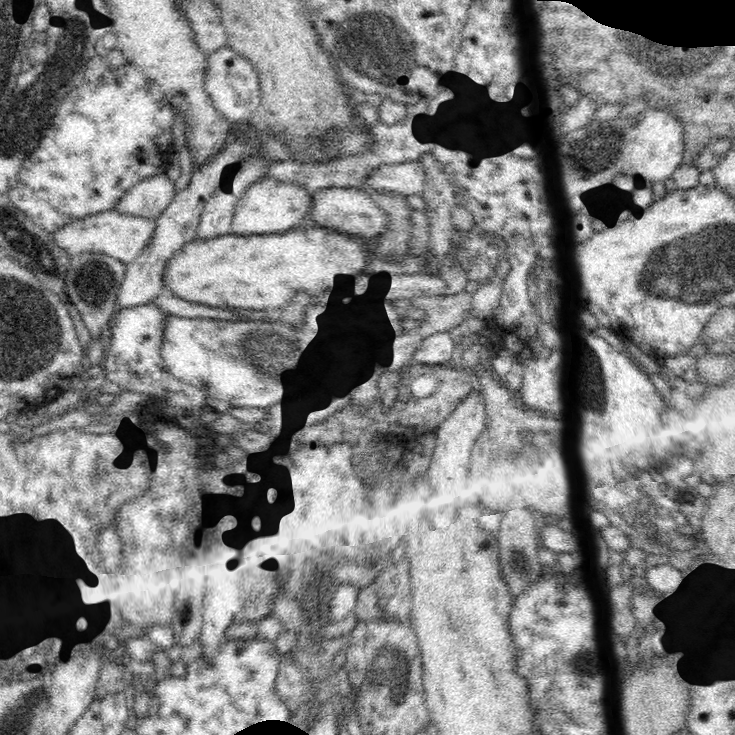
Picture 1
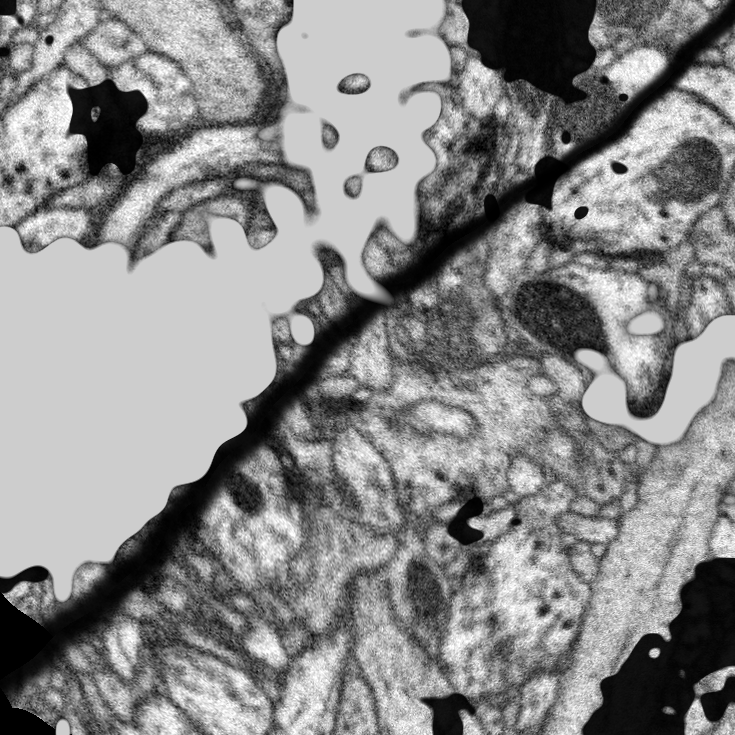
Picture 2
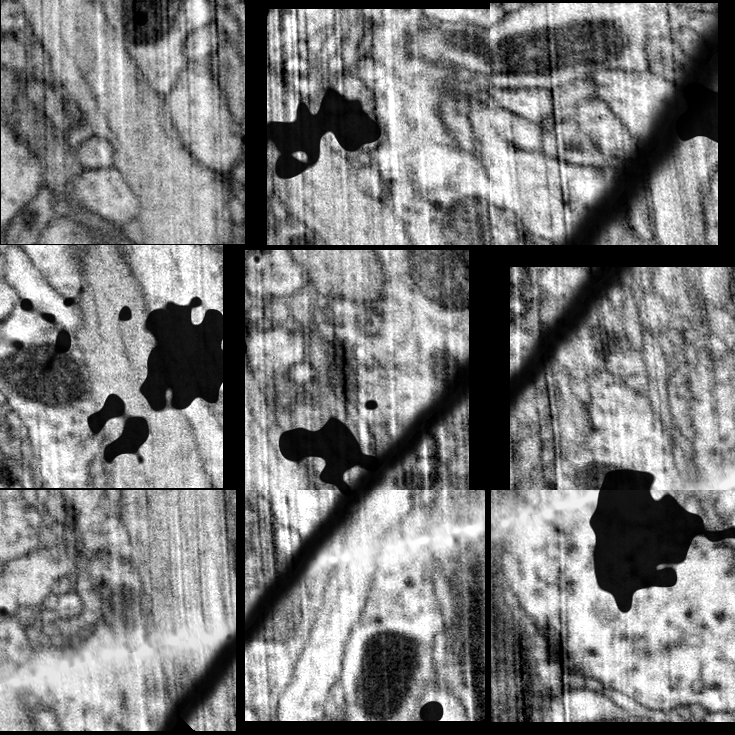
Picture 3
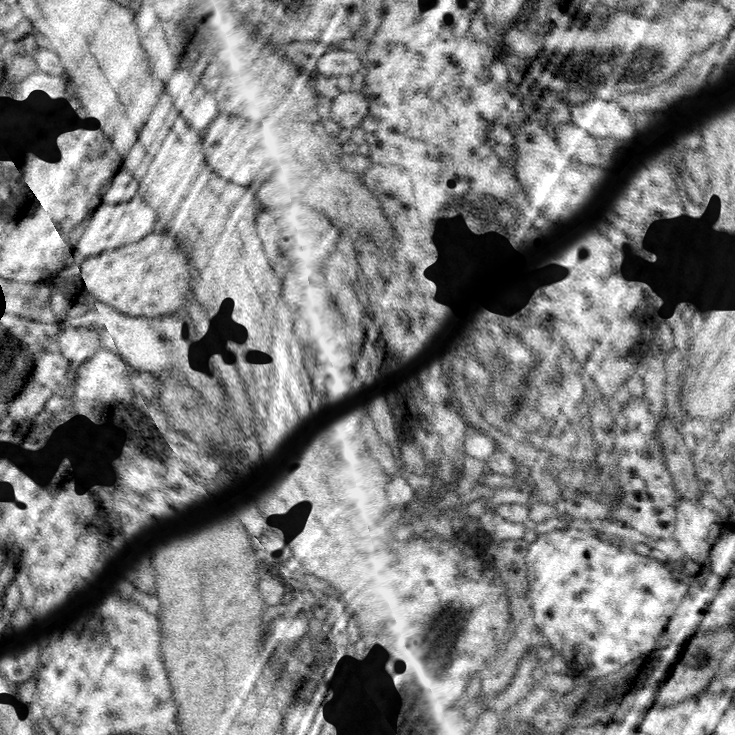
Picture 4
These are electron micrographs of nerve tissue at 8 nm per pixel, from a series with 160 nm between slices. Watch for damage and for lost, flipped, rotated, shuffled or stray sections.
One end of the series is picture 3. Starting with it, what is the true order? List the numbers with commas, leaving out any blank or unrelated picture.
3, 4, 1, 2

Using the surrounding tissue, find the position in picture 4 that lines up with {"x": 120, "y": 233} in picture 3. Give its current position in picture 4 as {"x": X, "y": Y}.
{"x": 149, "y": 253}

